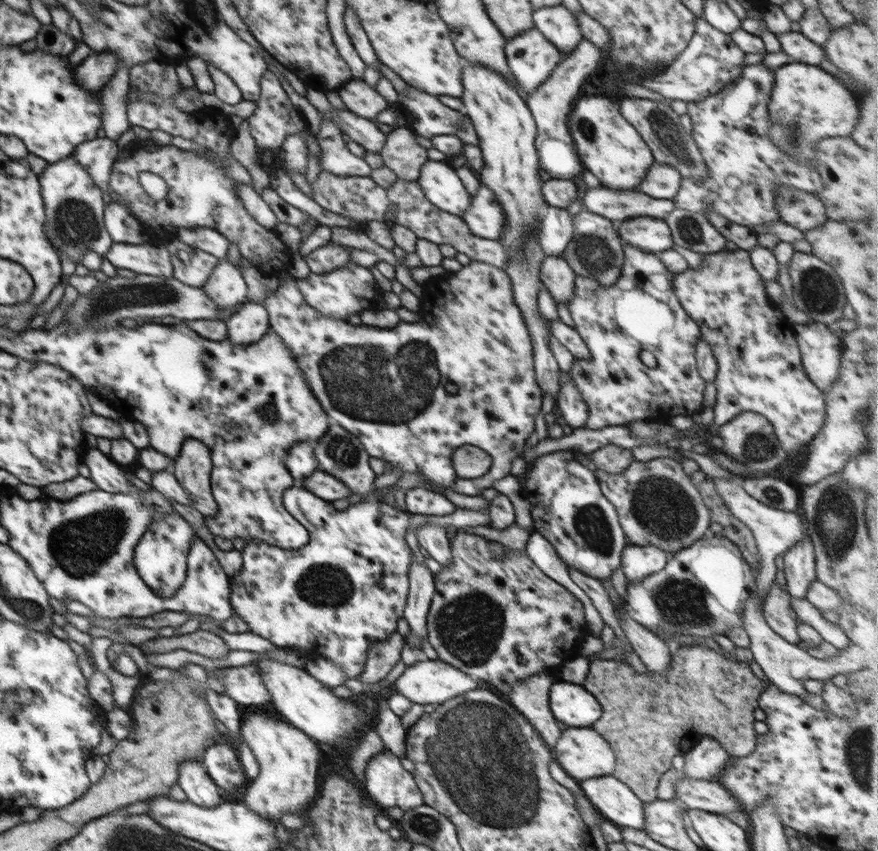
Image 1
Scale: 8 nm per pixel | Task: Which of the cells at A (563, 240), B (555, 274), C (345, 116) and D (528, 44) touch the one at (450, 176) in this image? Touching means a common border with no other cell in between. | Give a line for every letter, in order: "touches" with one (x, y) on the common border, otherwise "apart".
A: apart
B: apart
C: apart
D: apart

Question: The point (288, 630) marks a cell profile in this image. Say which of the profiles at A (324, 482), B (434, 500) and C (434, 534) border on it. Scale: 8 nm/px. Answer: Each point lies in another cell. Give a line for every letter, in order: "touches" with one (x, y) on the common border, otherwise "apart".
A: touches (314, 493)
B: touches (431, 515)
C: touches (431, 523)

